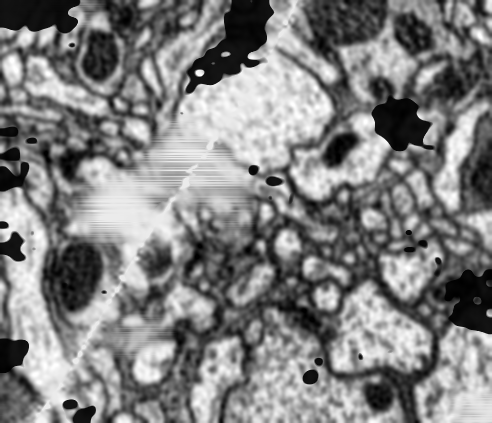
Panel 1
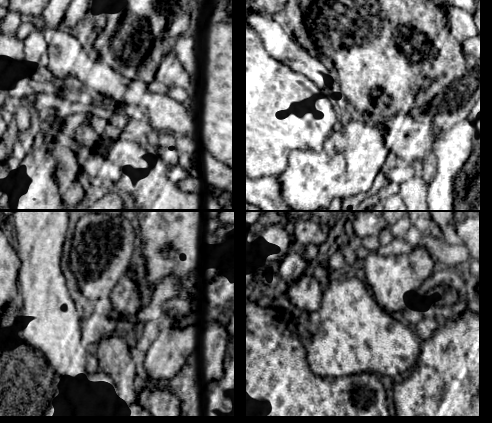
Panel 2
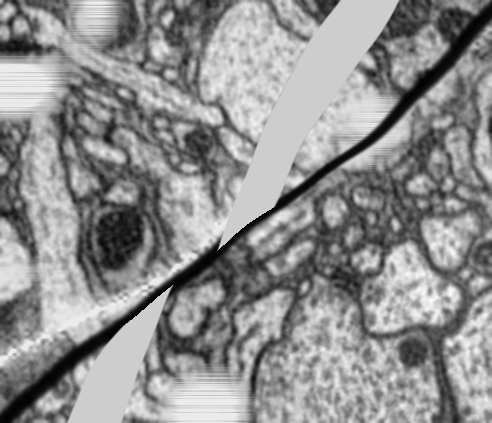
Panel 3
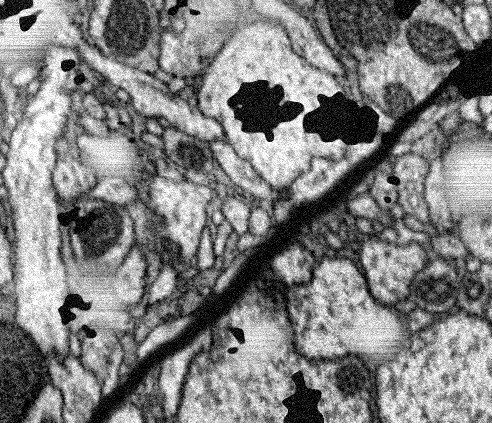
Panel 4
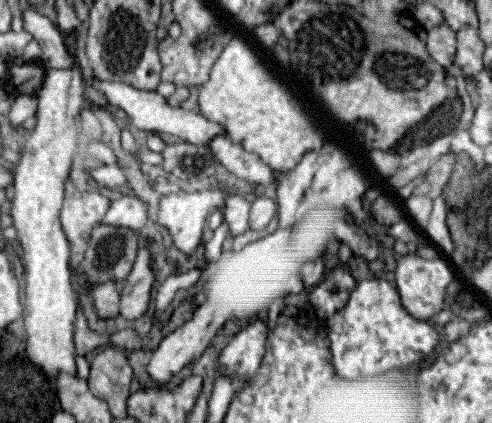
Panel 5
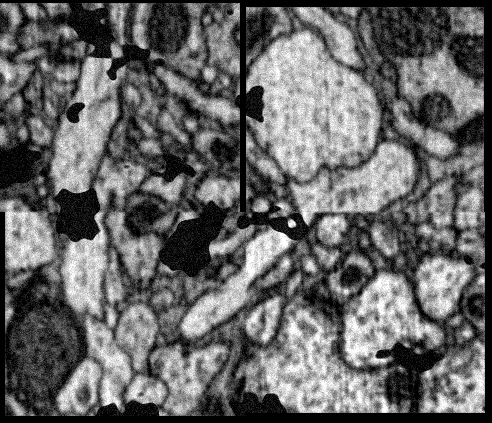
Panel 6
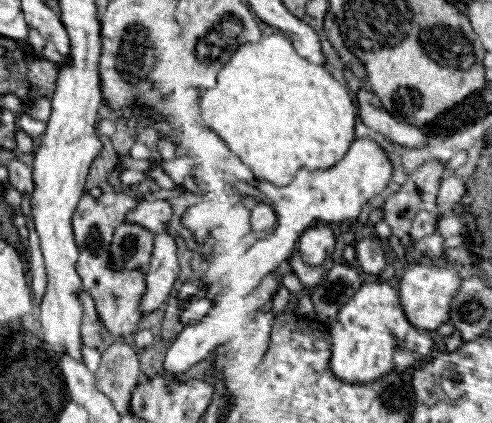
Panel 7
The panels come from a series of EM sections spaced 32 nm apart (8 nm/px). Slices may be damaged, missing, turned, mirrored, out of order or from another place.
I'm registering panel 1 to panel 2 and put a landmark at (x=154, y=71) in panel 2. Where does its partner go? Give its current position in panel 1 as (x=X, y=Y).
(x=120, y=87)

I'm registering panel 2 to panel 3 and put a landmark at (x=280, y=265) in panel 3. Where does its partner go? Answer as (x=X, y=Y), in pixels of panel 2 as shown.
(x=216, y=294)

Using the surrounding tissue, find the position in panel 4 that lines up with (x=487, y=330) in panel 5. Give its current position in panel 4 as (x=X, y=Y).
(x=449, y=326)

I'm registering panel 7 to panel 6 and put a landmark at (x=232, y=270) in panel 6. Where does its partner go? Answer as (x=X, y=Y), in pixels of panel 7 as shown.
(x=211, y=306)

